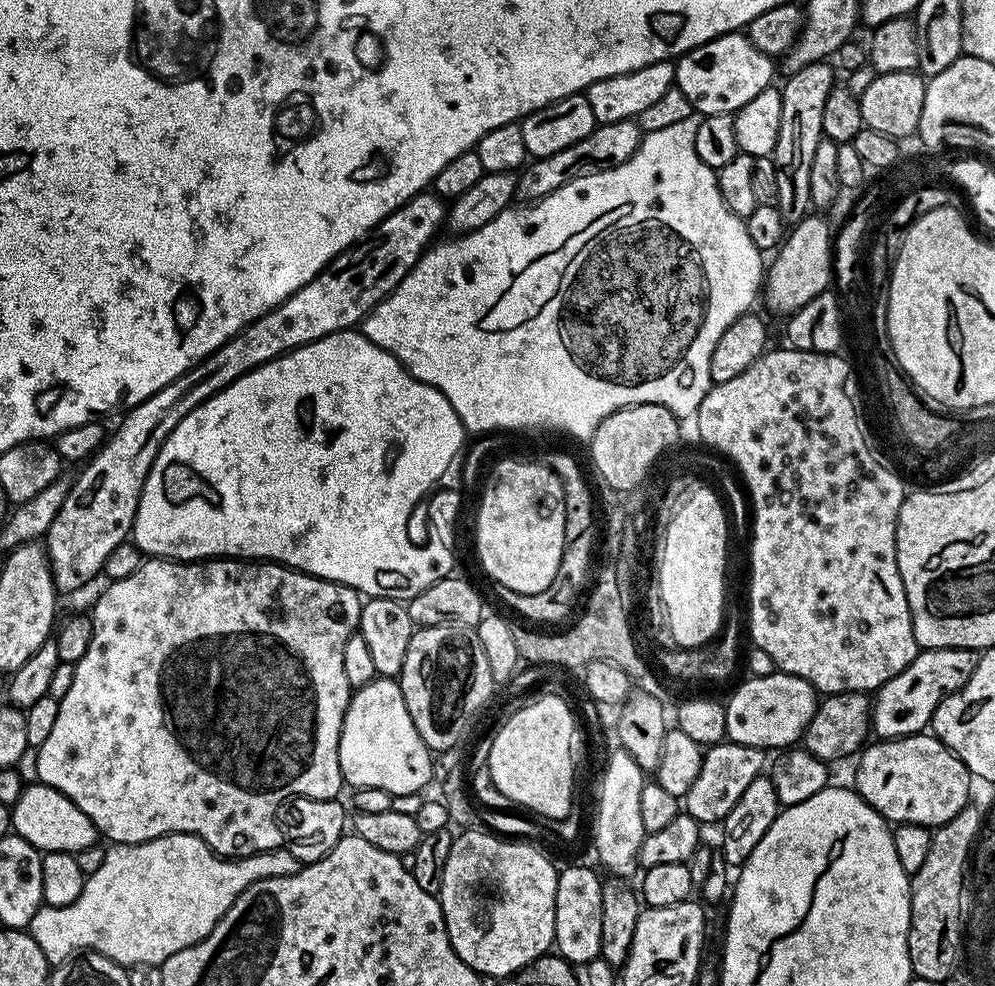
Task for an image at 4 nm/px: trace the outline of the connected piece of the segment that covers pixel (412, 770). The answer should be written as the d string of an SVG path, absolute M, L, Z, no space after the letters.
M377 678L366 686L353 691L342 722L338 758L345 785L351 786L353 789L377 788L386 790L392 797L420 794L425 791L423 788L427 786L428 779L432 776L434 756L422 742L422 738L410 718L410 710L406 710L406 702L402 698L400 685L395 679Z

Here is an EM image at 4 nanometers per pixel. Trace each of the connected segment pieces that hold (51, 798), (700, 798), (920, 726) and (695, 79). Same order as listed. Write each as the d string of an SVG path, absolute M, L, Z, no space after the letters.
M32 782L25 787L18 802L11 805L10 824L15 835L45 852L78 853L86 850L86 846L97 843L98 833L82 810L70 798L66 798L56 788L39 782Z
M731 742L711 745L704 752L698 778L694 778L690 790L686 790L682 798L683 811L695 818L701 826L719 825L734 810L734 806L738 805L742 794L749 789L750 782L765 771L764 756L766 752L762 748L747 748Z
M929 648L917 651L914 662L877 688L872 700L871 731L882 740L923 733L932 723L934 710L951 692L959 692L974 674L978 656L971 648Z
M737 30L714 38L697 48L691 48L675 61L675 87L693 104L697 113L704 116L734 114L750 98L758 98L762 90L773 83L773 57L767 56L754 46L749 35Z

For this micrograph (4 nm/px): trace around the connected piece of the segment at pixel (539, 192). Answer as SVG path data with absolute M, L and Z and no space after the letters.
M631 119L599 125L586 138L582 138L582 142L566 146L566 150L558 150L558 154L537 156L525 163L516 178L517 197L524 202L535 202L554 194L554 190L566 186L571 180L577 180L579 176L598 174L622 166L622 162L632 157L640 145L642 128L636 124L639 123Z

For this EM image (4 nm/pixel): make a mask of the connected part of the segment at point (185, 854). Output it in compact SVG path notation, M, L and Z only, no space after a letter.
M173 832L148 840L144 844L118 844L104 853L104 861L99 870L84 882L82 894L70 906L49 908L41 906L38 914L28 924L28 935L38 942L38 950L46 954L49 965L61 964L73 955L74 950L97 952L110 958L115 964L125 966L155 965L166 962L178 950L194 946L230 910L230 906L254 882L271 876L288 876L301 868L299 860L289 856L287 851L273 850L267 854L250 855L247 858L225 858L217 856L205 840L188 836L184 832Z

